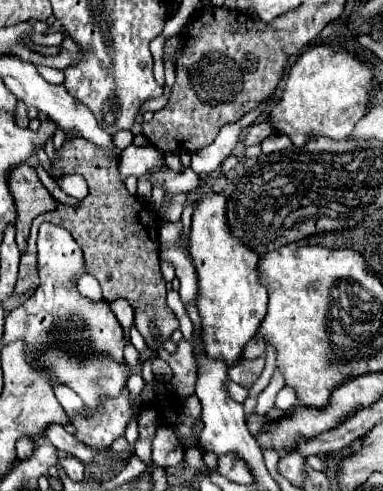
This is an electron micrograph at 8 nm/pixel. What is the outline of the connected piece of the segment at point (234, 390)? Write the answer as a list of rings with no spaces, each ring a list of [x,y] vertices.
[[[230,381],[230,397],[232,397],[234,401],[244,403],[244,399],[246,399],[248,395],[250,395],[250,389],[248,389],[248,387],[242,387],[242,385]]]

